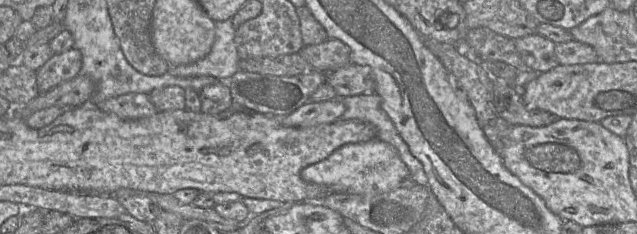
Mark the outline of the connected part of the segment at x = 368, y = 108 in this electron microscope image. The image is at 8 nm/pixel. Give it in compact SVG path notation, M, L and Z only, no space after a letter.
M375 93L362 94L339 99L345 105L345 112L340 120L358 120L373 126L377 138L389 143L396 149L399 157L409 169L411 181L415 184L428 185L428 178L423 165L410 152L393 121L383 109L379 95Z

